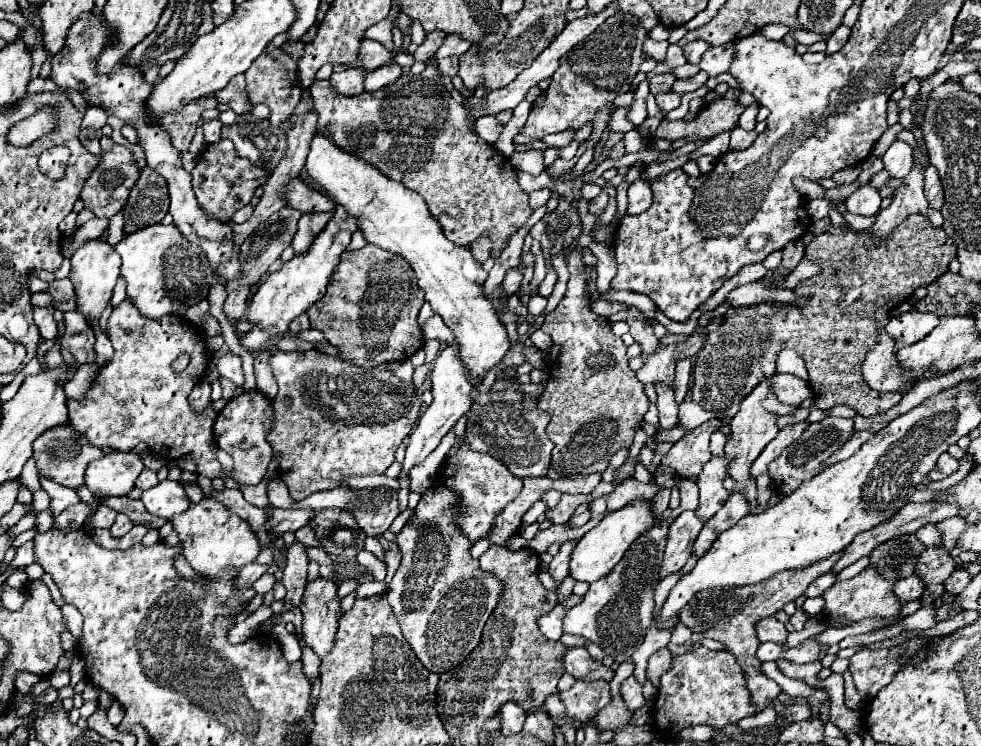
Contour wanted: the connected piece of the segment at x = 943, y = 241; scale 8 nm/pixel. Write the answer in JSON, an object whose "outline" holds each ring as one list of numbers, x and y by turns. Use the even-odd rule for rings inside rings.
{"outline":[[912,215,888,241,876,241,872,233,866,231,852,231,848,225,830,227,828,231,816,235,808,245,804,257,810,261,820,261,824,271,816,273,802,285,796,285,798,301,796,305,780,305,780,303,760,303,750,307,730,307,724,313,722,325,706,335,704,347,696,357,692,357,692,399,704,410,718,411,726,409,732,404,739,404,752,389,762,381,776,373,776,359,782,349,794,349,804,359,810,376,812,399,818,409,832,409,836,405,848,405,856,409,862,417,874,417,878,413,888,411,890,407,898,405,902,395,882,395,868,387,862,377,862,361,866,351,872,343,876,343,876,329,888,317,888,313,898,307,900,303,908,301,912,293,936,281,936,277,948,271,948,263,956,257,956,245,952,237,944,233,944,229,934,229,930,221,922,215]]}

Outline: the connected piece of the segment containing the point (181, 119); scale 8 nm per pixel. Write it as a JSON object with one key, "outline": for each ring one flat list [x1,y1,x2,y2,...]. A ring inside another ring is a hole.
{"outline":[[202,97,200,101,192,101,192,105,186,105,180,113,164,113,164,117,160,117,162,127,172,135,172,145,180,153,188,151,188,145,198,127,200,113,204,109,216,107,216,103,218,101,214,97]]}

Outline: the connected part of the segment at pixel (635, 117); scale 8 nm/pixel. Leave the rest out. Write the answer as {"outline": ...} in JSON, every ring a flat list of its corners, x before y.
{"outline":[[647,80,641,82,635,91,635,97,627,114,628,119,635,127,640,126,647,118,646,98,650,94]]}

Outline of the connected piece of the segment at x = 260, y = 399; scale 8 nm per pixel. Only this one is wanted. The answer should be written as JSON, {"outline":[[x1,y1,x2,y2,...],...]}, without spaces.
{"outline":[[258,391,242,393,232,399,220,413,214,423,214,441,234,459,232,479,240,485,258,485,266,473,266,467,272,457,272,449,266,441,266,433,272,427,272,403]]}

